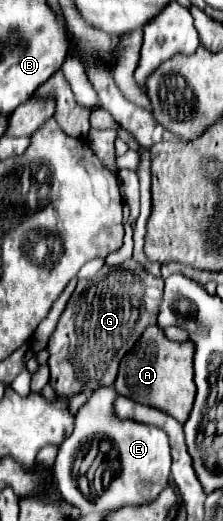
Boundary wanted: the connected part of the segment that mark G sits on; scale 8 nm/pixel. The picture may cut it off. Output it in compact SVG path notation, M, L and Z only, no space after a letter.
M134 259L114 267L104 267L92 279L82 279L76 285L56 331L50 335L50 385L58 395L62 393L64 397L72 397L80 391L112 387L122 357L136 345L148 325L156 325L158 303L162 301L164 287L162 279L150 275Z

